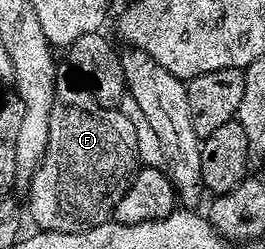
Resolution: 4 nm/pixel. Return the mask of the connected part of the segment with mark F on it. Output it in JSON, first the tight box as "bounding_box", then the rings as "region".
{"bounding_box":[28,74,140,232],"region":[[[66,74],[58,77],[52,114],[48,118],[48,146],[28,185],[29,219],[30,216],[34,219],[35,229],[44,232],[86,232],[89,228],[107,223],[113,217],[116,202],[120,202],[130,179],[140,167],[136,130],[130,117],[118,108],[105,108],[95,100],[89,87],[74,80],[69,80]]]}

